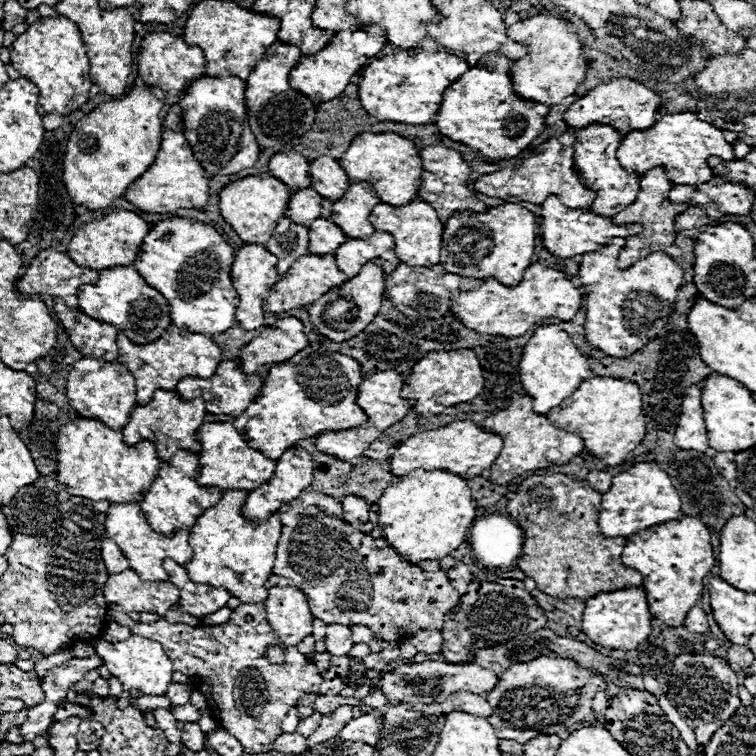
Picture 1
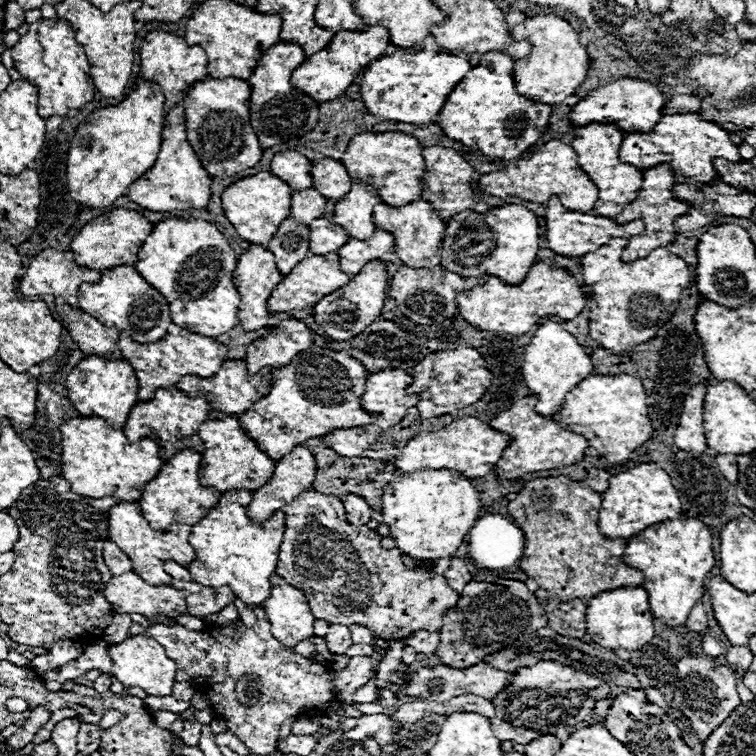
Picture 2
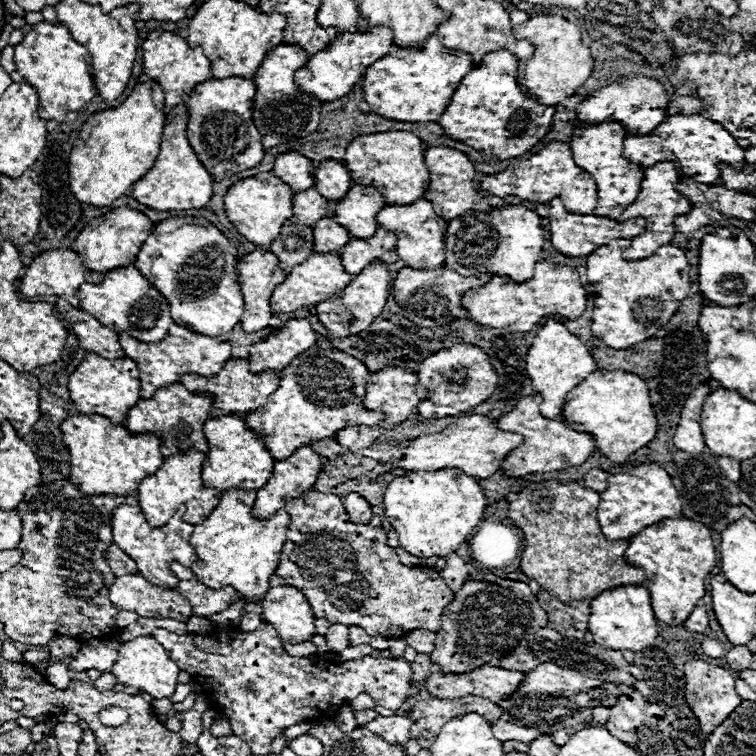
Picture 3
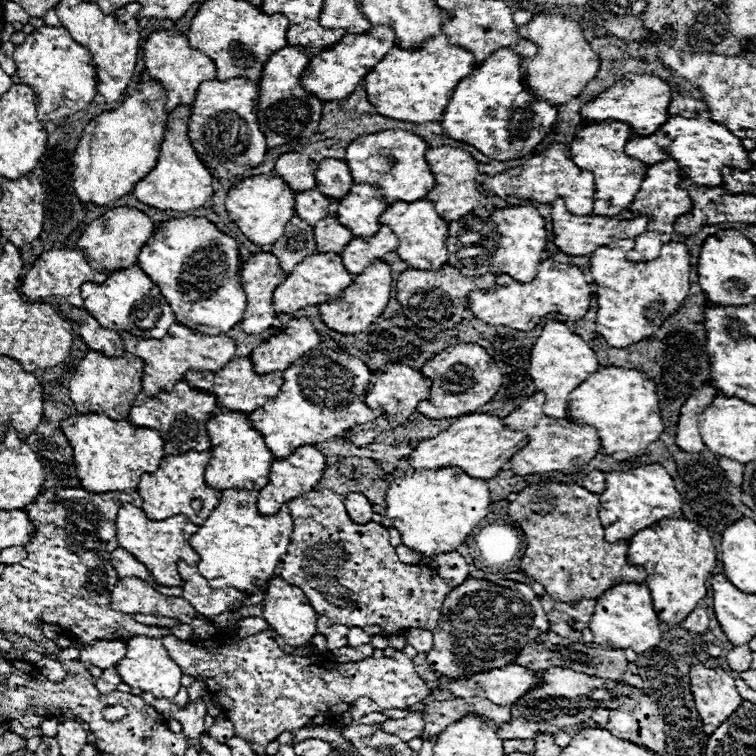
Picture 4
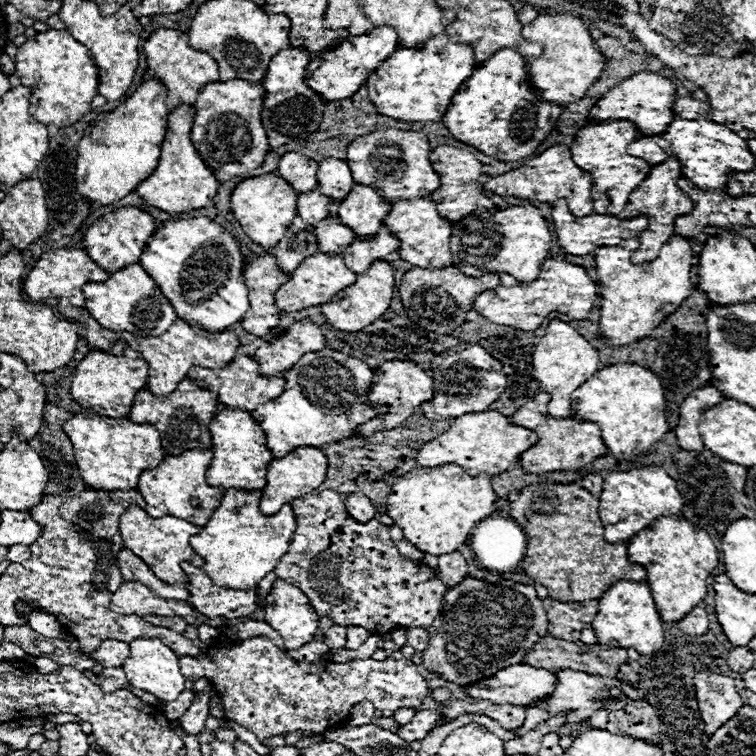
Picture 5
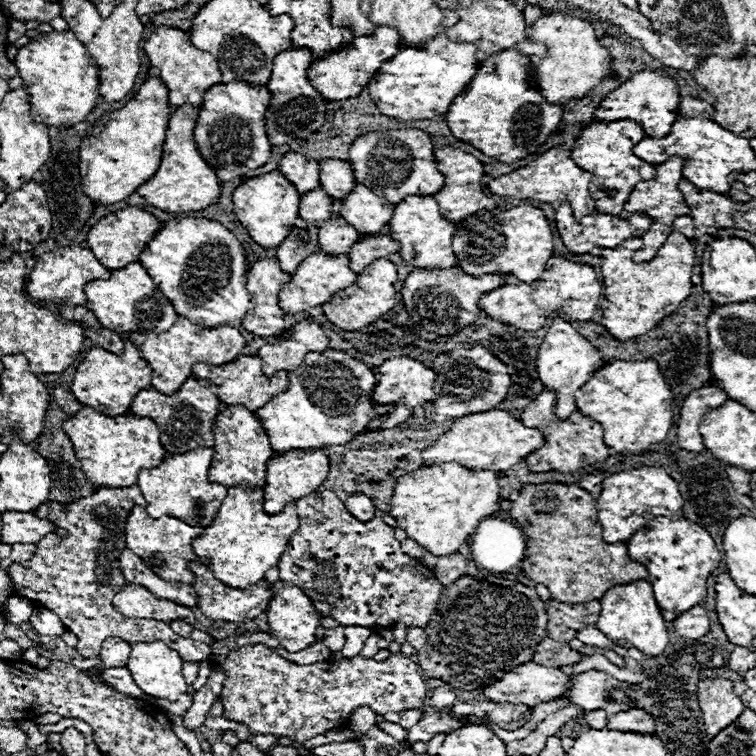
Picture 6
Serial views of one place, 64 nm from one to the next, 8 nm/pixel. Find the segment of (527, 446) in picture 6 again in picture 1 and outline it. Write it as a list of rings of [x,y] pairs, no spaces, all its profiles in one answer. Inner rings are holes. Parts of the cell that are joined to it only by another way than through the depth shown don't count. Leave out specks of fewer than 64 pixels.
[[[460,420],[442,426],[438,430],[426,430],[410,436],[390,458],[390,472],[394,476],[406,476],[408,472],[414,472],[418,468],[424,468],[428,472],[448,470],[468,480],[488,472],[488,468],[498,458],[500,450],[502,450],[502,438],[498,434],[484,432],[478,424],[470,420]]]

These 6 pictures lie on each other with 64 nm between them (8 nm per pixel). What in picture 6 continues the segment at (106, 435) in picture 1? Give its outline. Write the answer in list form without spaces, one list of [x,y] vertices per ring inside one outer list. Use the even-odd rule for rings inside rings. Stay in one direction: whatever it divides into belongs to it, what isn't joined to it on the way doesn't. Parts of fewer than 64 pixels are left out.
[[[84,406],[70,420],[64,422],[64,432],[76,448],[76,458],[82,464],[82,472],[98,488],[128,488],[136,484],[142,468],[158,466],[166,452],[160,444],[160,430],[148,418],[134,418],[132,414],[104,416],[94,408]]]

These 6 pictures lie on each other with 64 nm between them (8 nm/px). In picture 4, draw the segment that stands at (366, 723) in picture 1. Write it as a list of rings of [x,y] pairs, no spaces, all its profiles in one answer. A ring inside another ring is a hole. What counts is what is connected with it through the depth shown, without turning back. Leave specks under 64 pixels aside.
[[[410,712],[408,718],[388,718],[384,724],[372,724],[378,730],[384,730],[388,734],[398,736],[402,742],[410,742],[412,738],[418,738],[422,734],[424,728],[424,720],[422,714],[418,712]]]

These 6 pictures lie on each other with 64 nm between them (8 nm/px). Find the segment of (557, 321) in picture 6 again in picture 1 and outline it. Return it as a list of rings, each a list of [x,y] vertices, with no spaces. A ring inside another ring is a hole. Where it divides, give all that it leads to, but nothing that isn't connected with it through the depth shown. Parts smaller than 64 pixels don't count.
[[[546,324],[534,330],[532,338],[522,350],[518,374],[526,394],[532,396],[534,410],[538,414],[546,414],[550,408],[560,406],[568,396],[572,396],[572,392],[580,386],[580,382],[592,378],[592,370],[586,358],[572,344],[570,336],[564,330],[560,330],[556,324]]]

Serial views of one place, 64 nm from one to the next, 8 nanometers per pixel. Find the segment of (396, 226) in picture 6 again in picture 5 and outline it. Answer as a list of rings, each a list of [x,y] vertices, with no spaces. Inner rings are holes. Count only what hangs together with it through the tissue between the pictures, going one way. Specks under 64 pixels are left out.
[[[414,198],[414,200],[398,200],[392,204],[392,210],[382,220],[384,226],[390,228],[392,236],[400,240],[398,254],[402,260],[406,260],[412,266],[420,268],[446,268],[452,264],[452,252],[450,252],[450,234],[452,226],[448,220],[440,218],[436,212],[436,202],[430,198]]]

